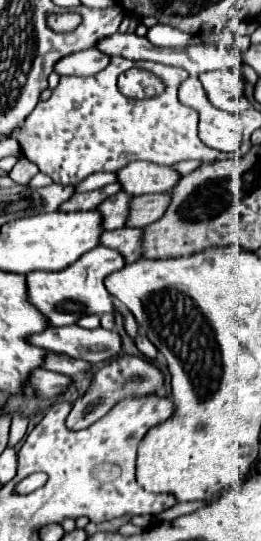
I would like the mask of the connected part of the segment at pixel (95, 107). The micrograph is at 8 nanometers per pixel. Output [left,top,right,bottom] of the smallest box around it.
[16,57,240,185]

